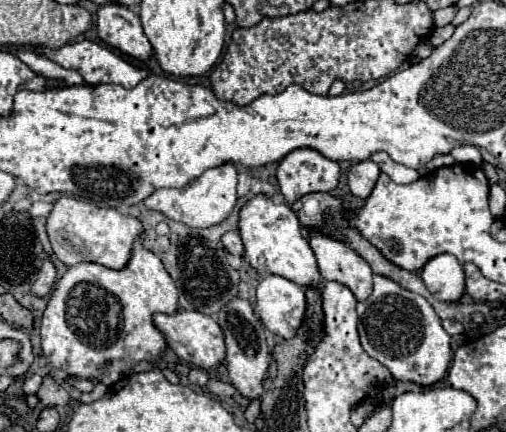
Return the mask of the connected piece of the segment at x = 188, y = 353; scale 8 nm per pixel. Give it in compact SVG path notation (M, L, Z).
M177 309L177 313L167 315L167 313L155 313L153 315L155 327L163 333L167 345L175 351L175 355L187 363L193 363L203 369L211 369L217 363L223 361L225 357L225 343L223 343L223 333L221 327L205 313L199 311L187 311L187 309Z

